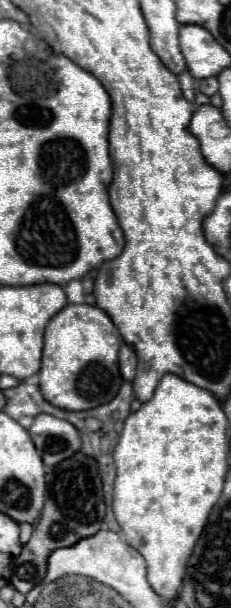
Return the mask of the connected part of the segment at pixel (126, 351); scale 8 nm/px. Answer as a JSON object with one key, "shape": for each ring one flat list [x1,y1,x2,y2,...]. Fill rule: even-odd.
{"shape":[[122,344,120,356,118,356,118,364,120,364,122,378,126,382,132,382,134,374,136,374,136,354,134,354,134,350,128,344]]}

